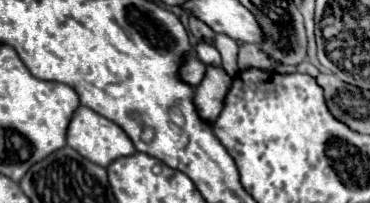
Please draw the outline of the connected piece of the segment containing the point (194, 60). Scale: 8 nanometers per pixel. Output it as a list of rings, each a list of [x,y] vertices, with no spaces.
[[[190,50],[190,52],[186,52],[186,54],[182,56],[180,70],[178,70],[178,78],[180,78],[182,82],[186,82],[188,86],[196,88],[196,86],[204,80],[206,68],[208,68],[208,66],[206,66],[202,60],[198,60],[198,54],[196,54],[194,50]]]

